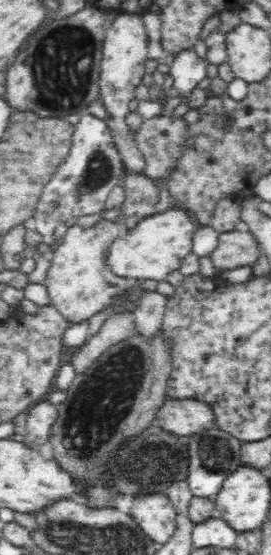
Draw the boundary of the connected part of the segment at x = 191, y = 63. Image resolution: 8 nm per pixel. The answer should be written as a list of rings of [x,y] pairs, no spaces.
[[[193,48],[183,50],[175,56],[169,74],[174,80],[173,88],[180,94],[182,102],[172,110],[170,116],[183,116],[188,111],[189,106],[185,100],[199,86],[199,82],[207,78],[207,67],[206,60],[200,58]]]

